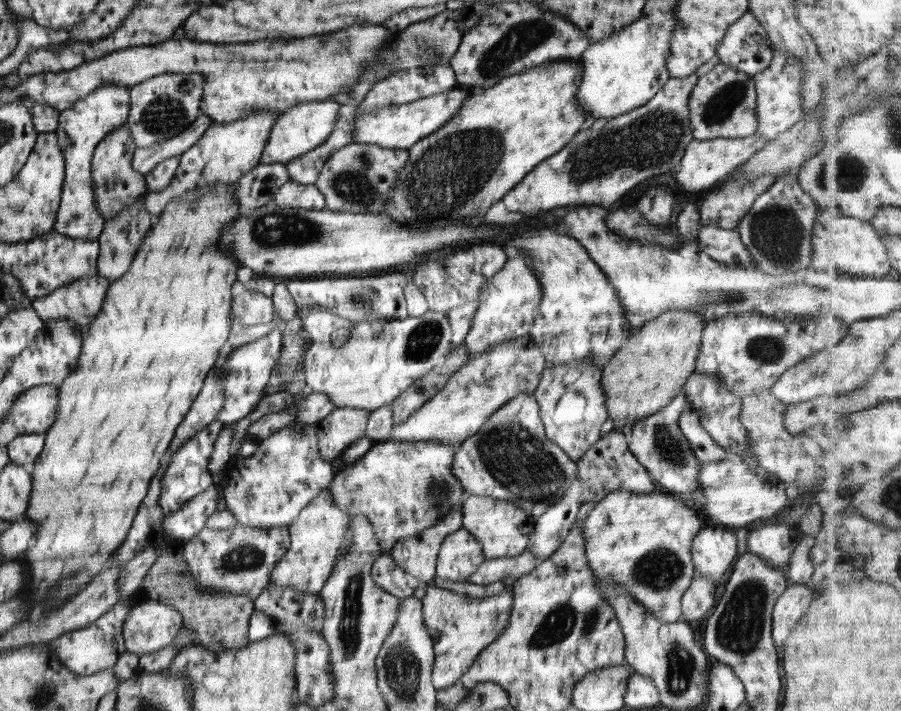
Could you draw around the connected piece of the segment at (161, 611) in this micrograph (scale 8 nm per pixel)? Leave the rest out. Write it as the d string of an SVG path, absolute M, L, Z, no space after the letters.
M145 596L122 621L124 651L137 657L155 652L168 645L182 625L181 615L172 606Z

